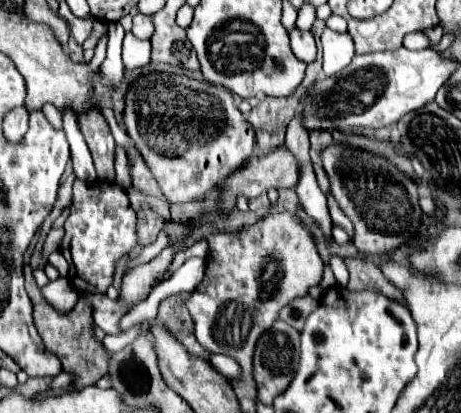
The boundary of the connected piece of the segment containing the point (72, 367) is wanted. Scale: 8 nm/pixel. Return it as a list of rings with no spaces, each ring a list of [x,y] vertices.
[[[25,265],[23,267],[23,275],[25,275],[25,289],[27,295],[33,301],[33,319],[35,319],[35,327],[43,339],[43,343],[47,345],[47,349],[51,349],[55,355],[59,355],[61,363],[63,363],[63,371],[73,375],[73,387],[75,389],[83,389],[87,385],[97,383],[107,371],[109,371],[109,351],[105,349],[105,345],[95,339],[95,323],[93,323],[93,309],[89,307],[89,301],[85,295],[79,297],[79,301],[75,303],[73,311],[57,311],[53,309],[41,295],[33,275],[31,275],[31,267]]]

